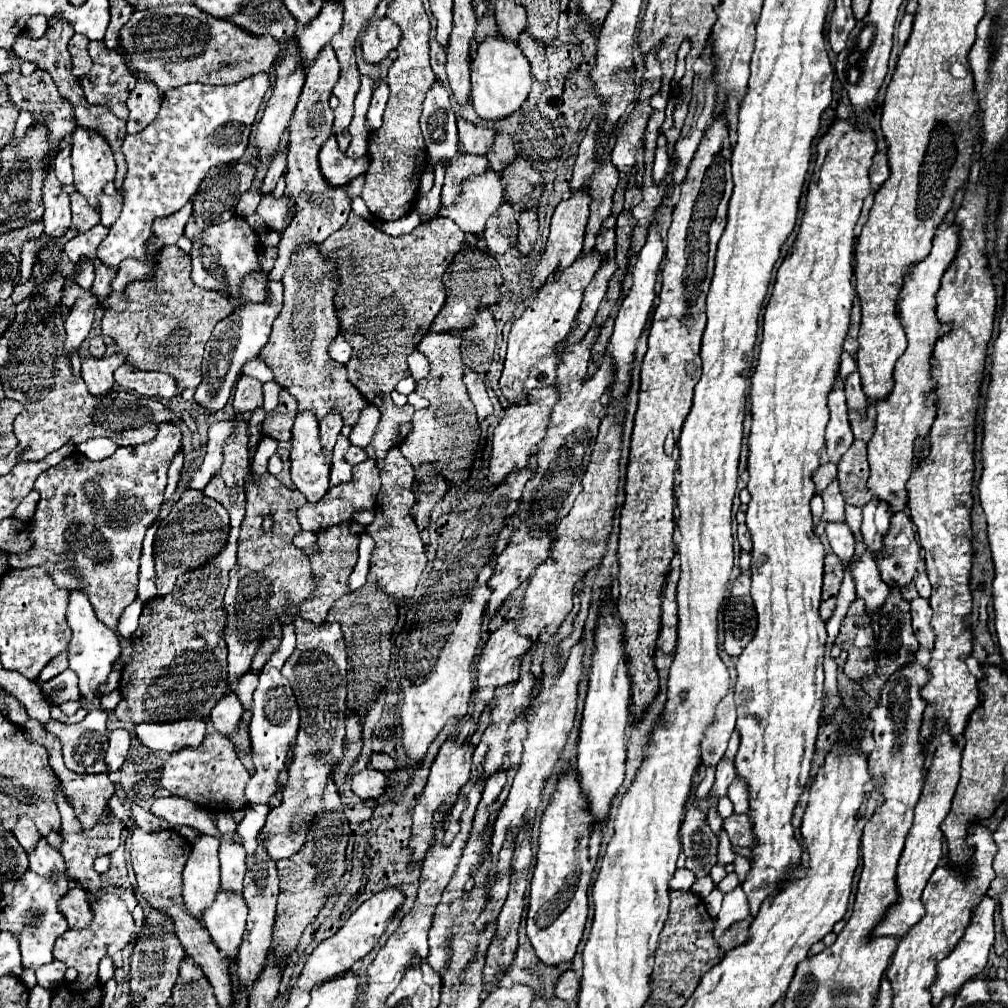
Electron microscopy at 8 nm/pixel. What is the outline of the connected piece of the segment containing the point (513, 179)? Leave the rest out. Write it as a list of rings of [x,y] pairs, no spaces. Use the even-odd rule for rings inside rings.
[[[517,156],[513,164],[505,166],[505,170],[501,172],[501,182],[505,186],[503,200],[515,212],[539,206],[541,194],[545,190],[545,182],[541,172],[531,164],[527,164],[527,160]]]

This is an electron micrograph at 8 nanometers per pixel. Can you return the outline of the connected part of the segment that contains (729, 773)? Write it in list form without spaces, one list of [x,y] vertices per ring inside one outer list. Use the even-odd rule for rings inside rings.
[[[723,758],[717,764],[717,774],[715,774],[715,782],[713,782],[713,788],[717,792],[717,800],[727,796],[727,788],[733,782],[733,778],[735,778],[735,768],[731,766],[731,760]]]

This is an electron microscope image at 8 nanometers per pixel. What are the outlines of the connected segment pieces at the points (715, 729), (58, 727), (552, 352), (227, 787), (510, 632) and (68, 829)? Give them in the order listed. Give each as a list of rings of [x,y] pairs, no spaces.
[[[728,668],[731,682],[731,688],[727,692],[727,696],[719,702],[717,706],[717,720],[715,724],[705,732],[705,738],[701,742],[701,750],[703,750],[703,764],[705,766],[715,766],[725,750],[727,750],[727,742],[735,730],[735,702],[733,702],[733,684],[735,684],[735,668]]]
[[[101,708],[91,710],[83,722],[79,724],[71,724],[65,726],[57,720],[49,720],[47,724],[43,724],[43,728],[47,732],[53,732],[61,744],[63,744],[63,760],[65,766],[71,772],[79,772],[79,774],[99,774],[99,772],[107,772],[107,764],[105,764],[105,750],[109,744],[109,732],[107,732],[107,712]]]
[[[593,250],[585,258],[577,258],[569,268],[553,274],[539,290],[533,304],[517,318],[511,326],[507,340],[507,356],[505,368],[499,378],[499,388],[509,402],[523,402],[525,392],[531,388],[543,388],[555,382],[557,366],[561,364],[561,356],[557,346],[565,340],[569,330],[573,328],[577,310],[583,300],[583,292],[589,286],[593,274],[601,266],[601,254]]]
[[[207,720],[207,738],[199,750],[177,750],[171,754],[167,764],[163,766],[163,776],[161,784],[173,794],[187,798],[195,802],[197,806],[203,806],[205,810],[211,812],[223,812],[223,810],[241,810],[247,806],[247,798],[243,794],[247,782],[249,782],[249,772],[241,764],[241,760],[235,754],[233,742],[229,738],[223,738]]]
[[[519,618],[505,620],[487,640],[479,664],[477,664],[477,684],[485,686],[505,686],[519,678],[519,664],[523,654],[531,648],[531,638],[517,634]]]
[[[57,796],[57,806],[61,812],[61,836],[63,836],[63,848],[61,848],[61,856],[67,862],[67,876],[73,878],[75,884],[79,884],[87,894],[97,894],[101,888],[101,876],[93,870],[93,862],[99,856],[111,854],[117,846],[119,846],[119,834],[121,834],[121,822],[109,812],[105,810],[105,816],[99,820],[99,824],[95,826],[95,830],[81,830],[79,820],[75,818],[75,812],[71,808],[71,804],[67,802],[67,798]]]

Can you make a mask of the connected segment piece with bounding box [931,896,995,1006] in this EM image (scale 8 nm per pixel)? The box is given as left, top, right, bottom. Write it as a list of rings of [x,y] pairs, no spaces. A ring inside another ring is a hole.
[[[983,896],[981,902],[973,908],[971,922],[967,926],[967,934],[961,938],[959,946],[955,946],[955,950],[937,964],[937,978],[935,978],[935,984],[931,986],[933,1006],[937,1006],[945,994],[957,994],[959,988],[969,978],[973,978],[975,974],[979,974],[985,968],[989,950],[993,946],[993,914],[995,914],[995,902],[989,896]]]

